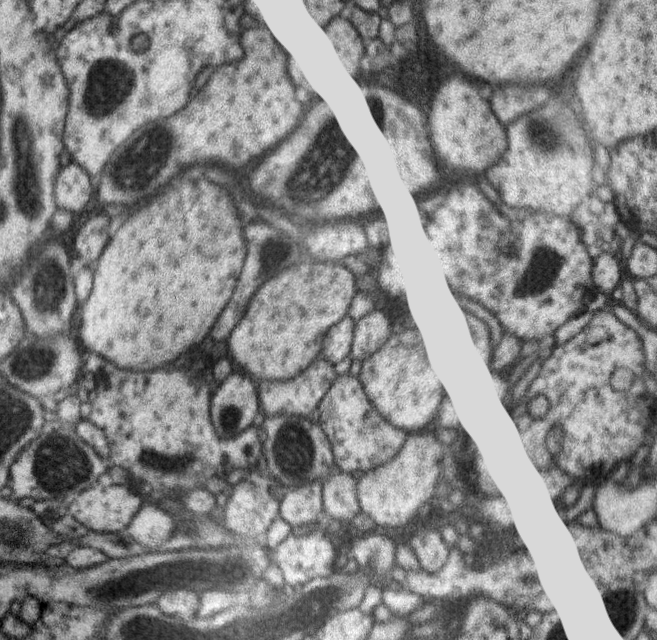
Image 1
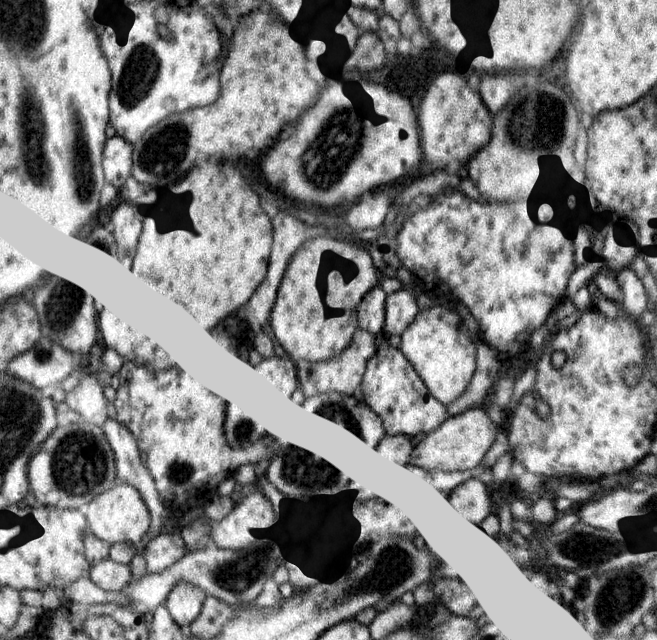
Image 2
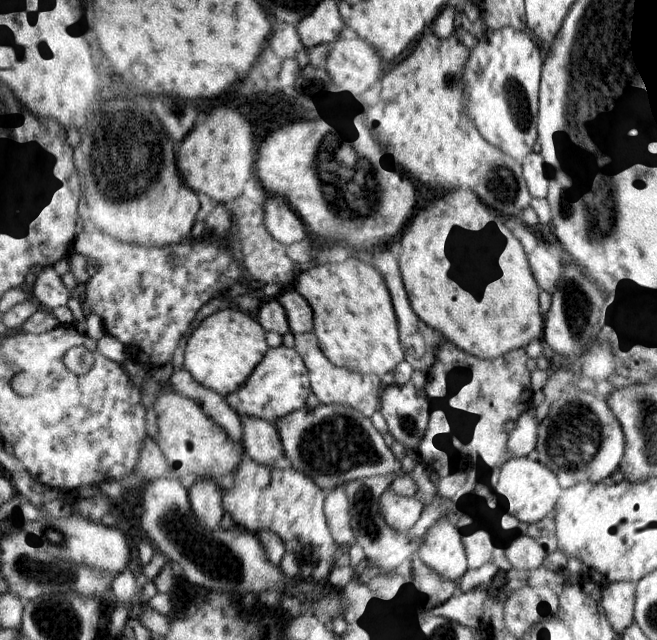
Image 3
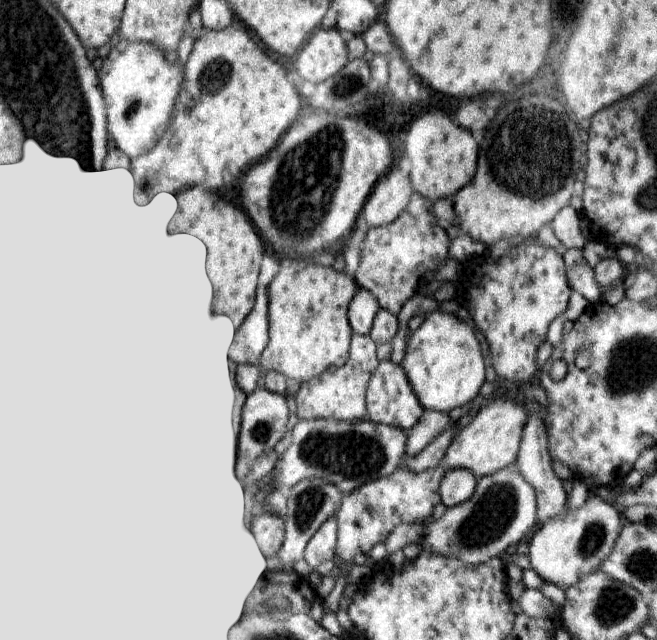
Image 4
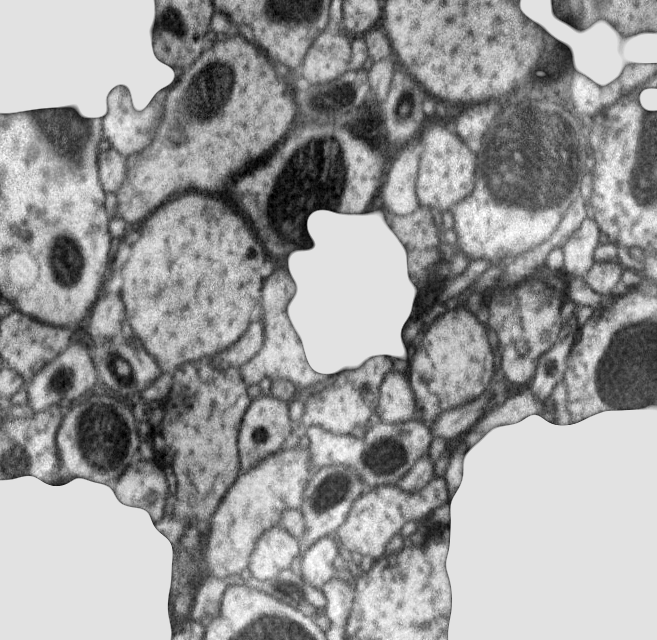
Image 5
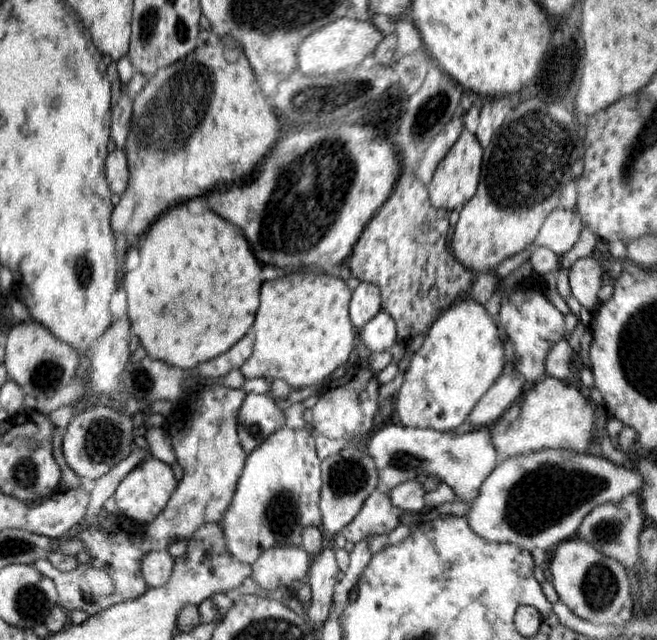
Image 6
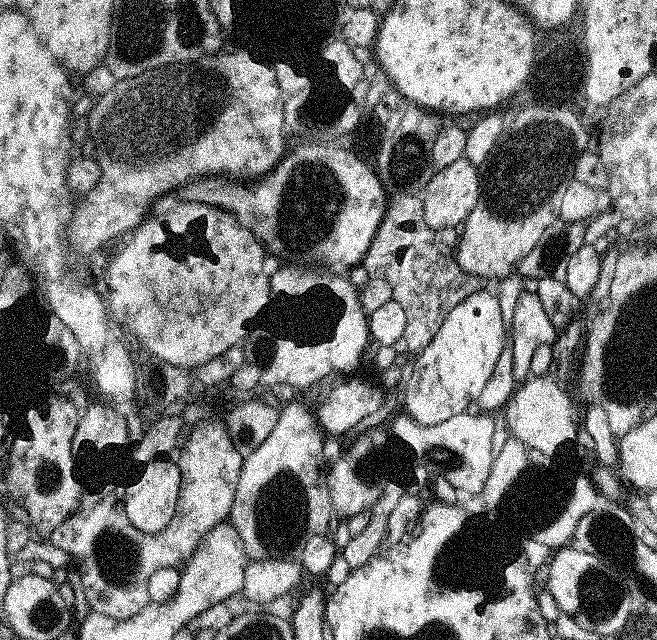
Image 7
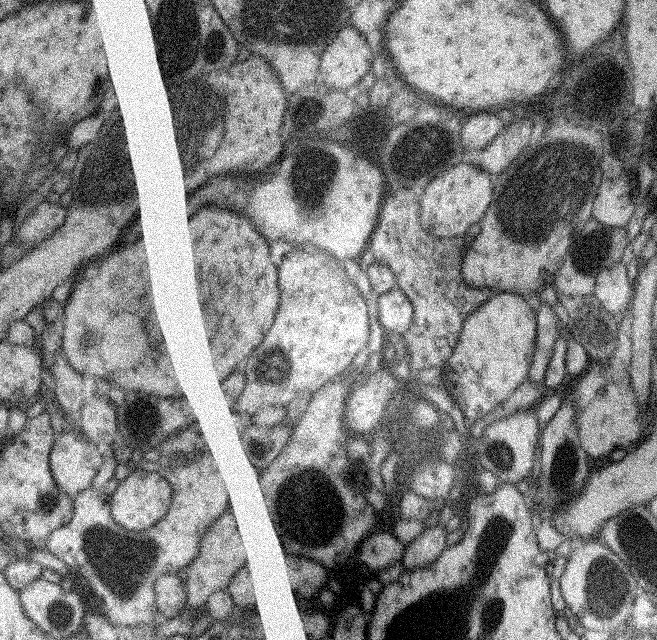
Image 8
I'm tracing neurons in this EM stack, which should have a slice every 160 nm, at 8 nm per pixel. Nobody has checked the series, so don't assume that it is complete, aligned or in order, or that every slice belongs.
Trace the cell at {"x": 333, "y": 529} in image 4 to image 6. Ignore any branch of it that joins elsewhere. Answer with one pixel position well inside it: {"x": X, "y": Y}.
{"x": 325, "y": 570}

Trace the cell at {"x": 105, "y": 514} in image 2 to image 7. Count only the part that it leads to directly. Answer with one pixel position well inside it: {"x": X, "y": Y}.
{"x": 152, "y": 492}

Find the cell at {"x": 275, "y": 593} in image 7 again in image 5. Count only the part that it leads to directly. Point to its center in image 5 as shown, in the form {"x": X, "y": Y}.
{"x": 276, "y": 550}

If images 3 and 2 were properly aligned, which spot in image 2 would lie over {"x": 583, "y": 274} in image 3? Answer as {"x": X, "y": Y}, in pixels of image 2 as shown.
{"x": 65, "y": 292}

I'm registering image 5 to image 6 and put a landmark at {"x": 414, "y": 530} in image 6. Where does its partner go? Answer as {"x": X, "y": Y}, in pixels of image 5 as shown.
{"x": 420, "y": 533}

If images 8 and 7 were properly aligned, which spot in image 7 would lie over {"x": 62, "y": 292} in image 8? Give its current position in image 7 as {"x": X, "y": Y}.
{"x": 93, "y": 267}

